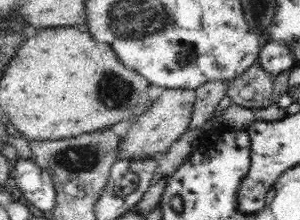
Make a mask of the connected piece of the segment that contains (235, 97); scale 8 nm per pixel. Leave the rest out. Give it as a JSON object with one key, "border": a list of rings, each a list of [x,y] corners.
{"border":[[[255,62],[228,82],[226,95],[232,103],[245,108],[267,108],[274,102],[274,79]]]}

